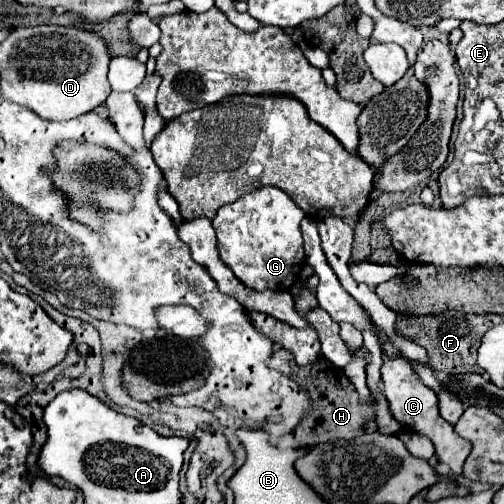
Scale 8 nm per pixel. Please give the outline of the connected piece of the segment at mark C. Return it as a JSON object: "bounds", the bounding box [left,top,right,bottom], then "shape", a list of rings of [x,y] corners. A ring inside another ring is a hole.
{"bounds":[381,342,471,476],"shape":[[[383,342],[383,366],[381,366],[381,380],[383,380],[383,394],[389,402],[389,410],[393,418],[403,426],[411,428],[409,432],[417,432],[419,436],[425,436],[433,442],[435,446],[435,456],[439,462],[447,464],[455,476],[461,476],[463,464],[471,452],[471,444],[467,444],[461,436],[455,434],[453,426],[439,416],[439,406],[437,406],[437,396],[433,390],[429,390],[419,376],[411,370],[409,362],[399,358],[397,350],[393,350],[387,342]],[[415,428],[415,430],[413,430]]]}

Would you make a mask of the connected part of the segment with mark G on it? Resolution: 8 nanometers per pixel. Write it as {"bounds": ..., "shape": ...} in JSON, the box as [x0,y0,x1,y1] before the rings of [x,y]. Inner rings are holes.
{"bounds":[213,186,305,292],"shape":[[[261,186],[217,212],[213,228],[217,232],[219,256],[245,286],[257,292],[289,290],[297,282],[305,264],[299,228],[303,218],[303,210],[283,190]]]}

